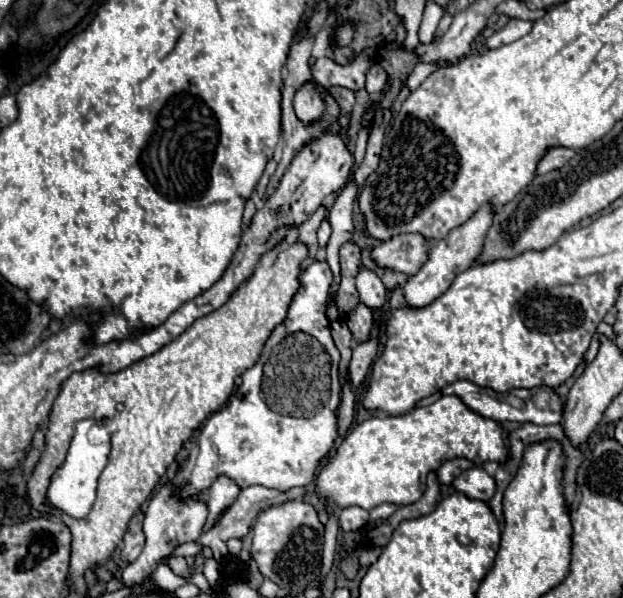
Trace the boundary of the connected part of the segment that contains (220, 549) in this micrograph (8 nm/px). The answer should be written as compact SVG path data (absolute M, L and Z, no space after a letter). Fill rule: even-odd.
M249 486L249 488L243 488L241 494L239 494L239 498L229 506L229 510L225 510L225 514L223 514L221 520L219 520L219 524L217 524L211 532L203 534L197 542L203 544L203 546L209 546L209 548L213 550L213 554L215 554L215 560L217 560L219 564L223 564L223 562L229 558L229 550L227 550L225 542L227 542L229 538L239 538L239 540L243 540L243 538L247 536L247 532L249 532L249 526L255 522L255 518L259 516L259 512L265 510L265 506L275 506L275 504L283 504L283 502L289 502L289 500L299 500L299 498L303 498L303 496L305 496L305 488L291 488L291 490L287 490L287 492L269 490L269 488L263 488L263 486Z

